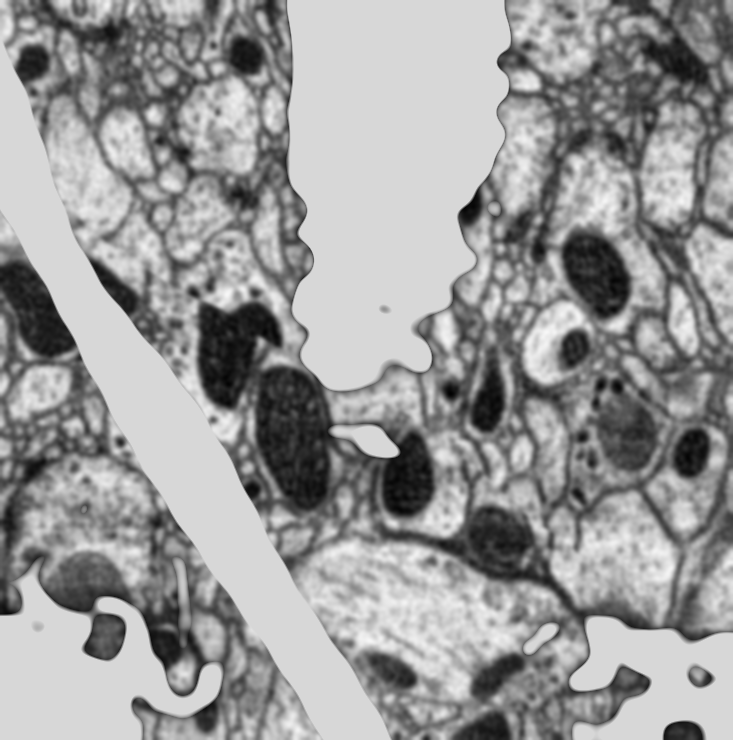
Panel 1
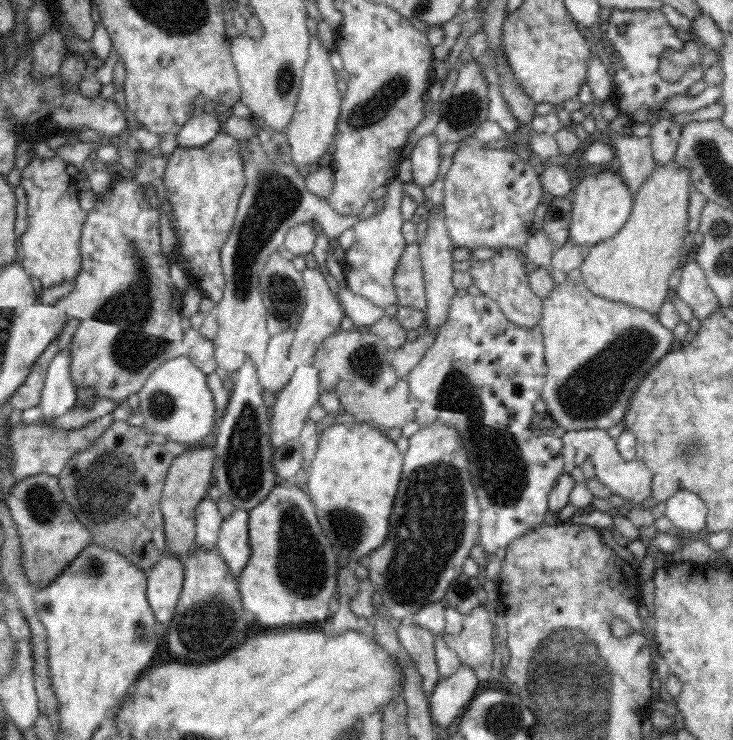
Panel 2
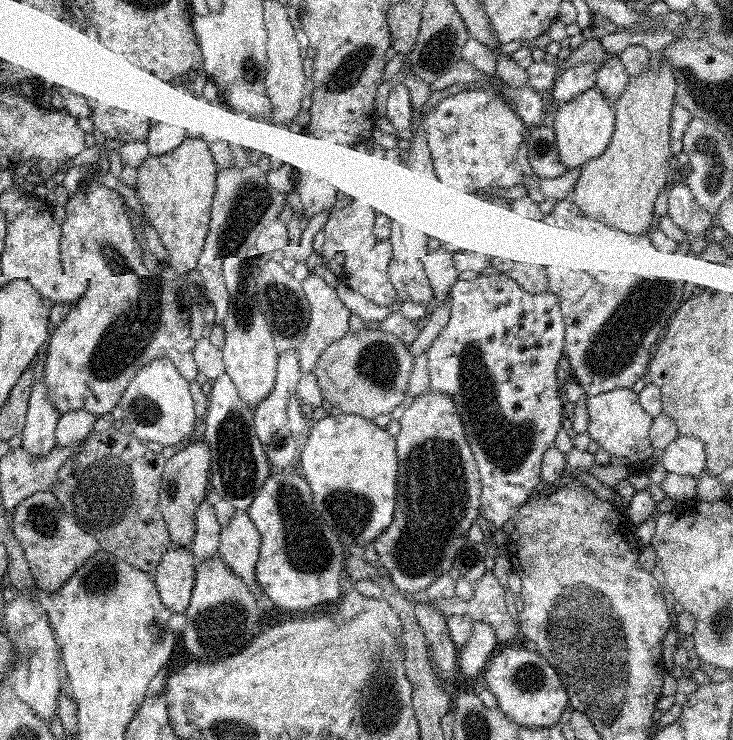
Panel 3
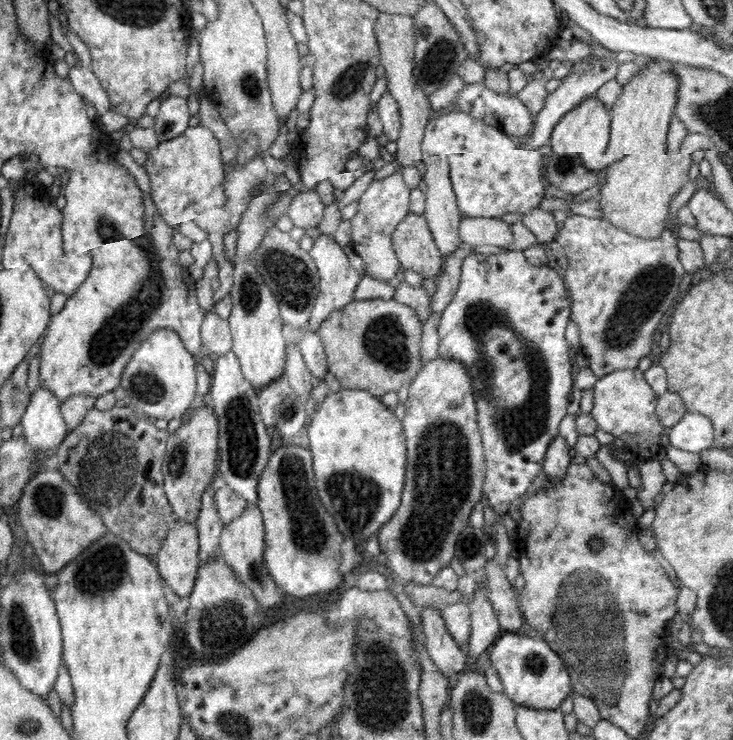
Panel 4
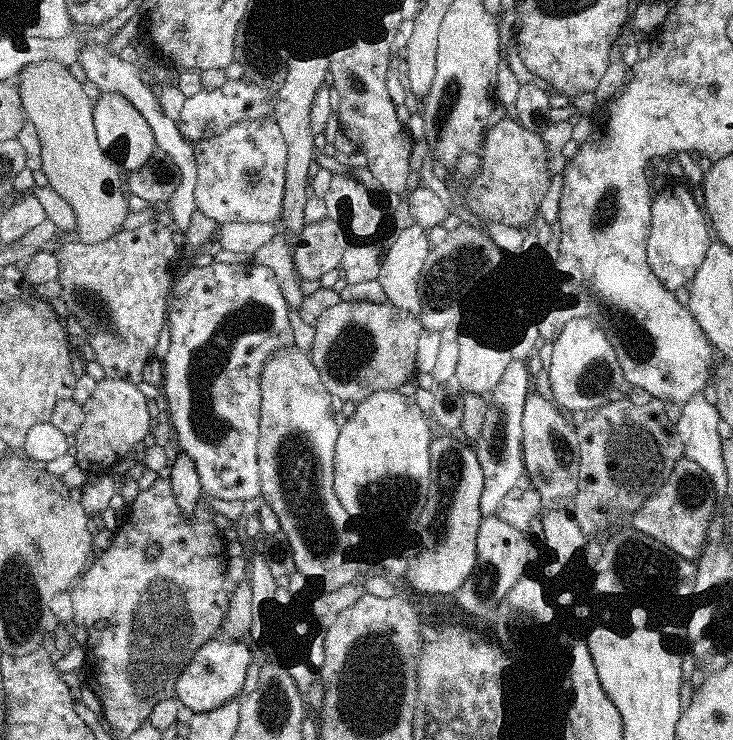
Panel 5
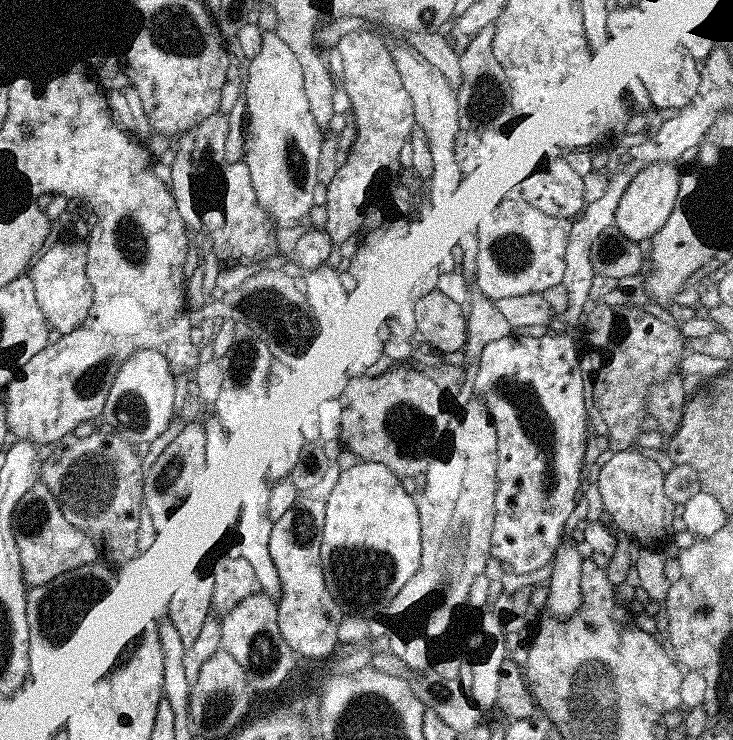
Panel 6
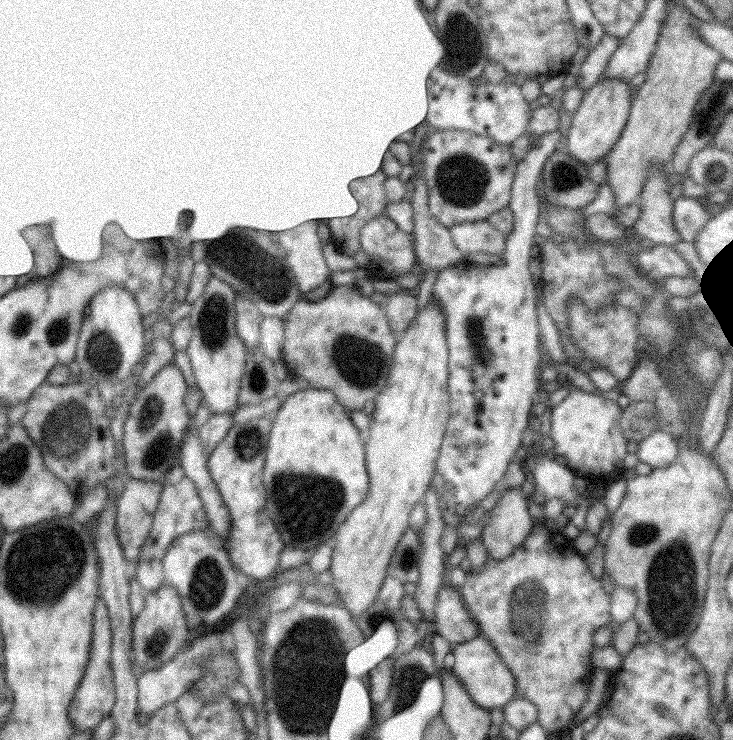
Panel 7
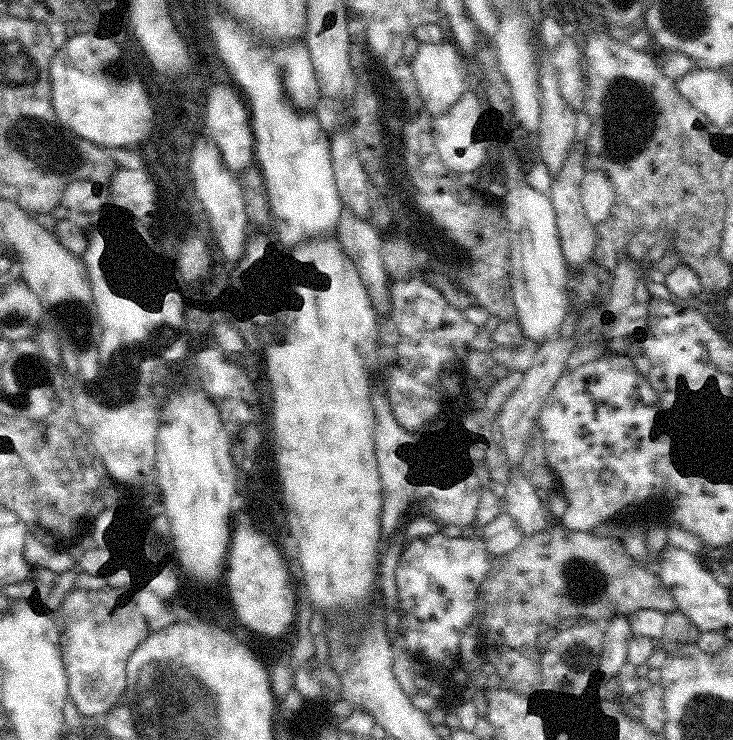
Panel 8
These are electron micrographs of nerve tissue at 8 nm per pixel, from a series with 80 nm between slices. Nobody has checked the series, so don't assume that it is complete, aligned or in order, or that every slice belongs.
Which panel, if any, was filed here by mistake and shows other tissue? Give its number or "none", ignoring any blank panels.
8

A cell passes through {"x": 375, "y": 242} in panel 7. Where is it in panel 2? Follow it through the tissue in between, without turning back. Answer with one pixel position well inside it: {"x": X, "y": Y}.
{"x": 409, "y": 282}

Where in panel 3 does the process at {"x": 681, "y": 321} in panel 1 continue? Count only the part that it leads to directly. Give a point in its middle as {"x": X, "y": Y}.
{"x": 38, "y": 437}

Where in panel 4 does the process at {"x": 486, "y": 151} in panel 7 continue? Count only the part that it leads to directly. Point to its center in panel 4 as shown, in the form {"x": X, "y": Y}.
{"x": 495, "y": 163}

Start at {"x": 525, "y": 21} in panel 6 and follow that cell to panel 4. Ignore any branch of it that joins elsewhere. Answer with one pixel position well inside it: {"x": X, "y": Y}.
{"x": 515, "y": 21}

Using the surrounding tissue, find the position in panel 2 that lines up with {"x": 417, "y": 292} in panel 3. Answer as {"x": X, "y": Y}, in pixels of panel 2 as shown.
{"x": 412, "y": 298}

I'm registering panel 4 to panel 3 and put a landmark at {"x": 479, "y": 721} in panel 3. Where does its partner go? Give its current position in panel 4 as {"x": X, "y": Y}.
{"x": 482, "y": 711}

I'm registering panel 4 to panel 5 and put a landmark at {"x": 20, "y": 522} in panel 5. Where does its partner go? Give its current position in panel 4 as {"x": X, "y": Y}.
{"x": 723, "y": 509}

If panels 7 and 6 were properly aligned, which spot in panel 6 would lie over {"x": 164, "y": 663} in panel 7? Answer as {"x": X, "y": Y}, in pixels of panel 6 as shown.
{"x": 221, "y": 739}

